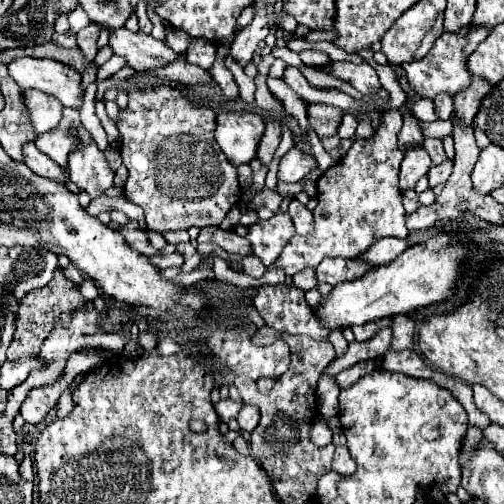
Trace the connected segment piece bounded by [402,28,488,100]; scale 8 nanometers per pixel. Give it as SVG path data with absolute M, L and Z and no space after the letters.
M472 28L472 32L462 36L462 38L456 36L456 34L444 32L434 42L430 52L422 60L410 62L410 64L402 64L402 68L406 70L406 78L408 78L408 84L410 84L412 92L416 96L420 96L420 98L434 100L438 94L454 96L454 94L462 92L464 88L468 88L468 84L472 82L472 76L466 72L466 60L486 36L488 36L488 32L484 28Z

